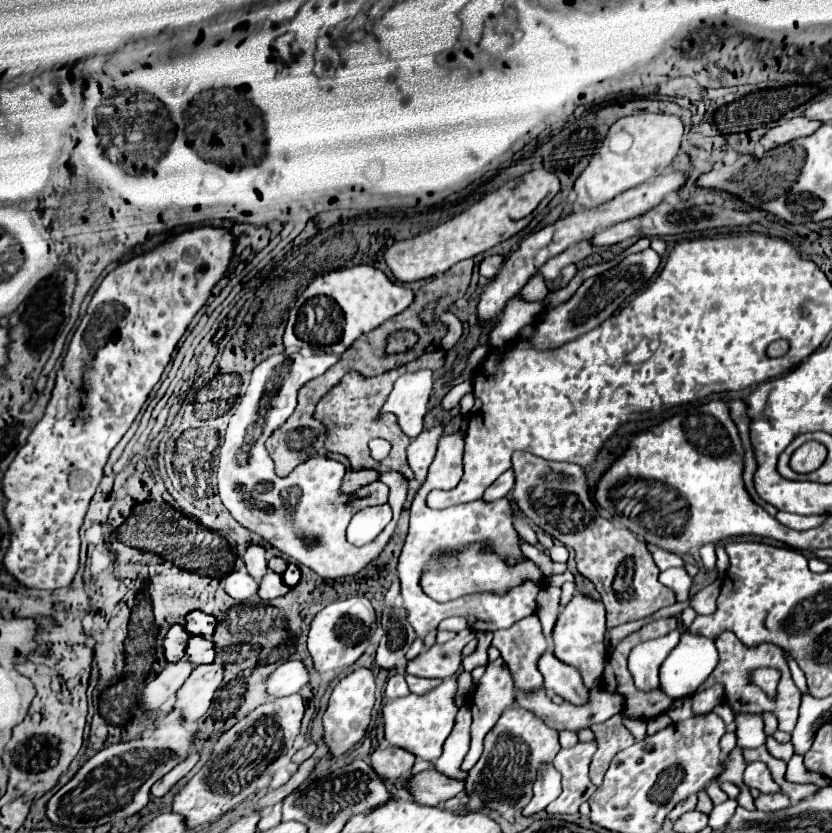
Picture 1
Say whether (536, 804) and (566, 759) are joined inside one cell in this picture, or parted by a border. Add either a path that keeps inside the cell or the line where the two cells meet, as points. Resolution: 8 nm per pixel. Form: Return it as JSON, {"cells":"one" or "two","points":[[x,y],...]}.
{"cells":"two","points":[[546,810],[546,807],[554,799],[557,799],[557,796],[562,792],[561,773],[554,767],[553,762]]}

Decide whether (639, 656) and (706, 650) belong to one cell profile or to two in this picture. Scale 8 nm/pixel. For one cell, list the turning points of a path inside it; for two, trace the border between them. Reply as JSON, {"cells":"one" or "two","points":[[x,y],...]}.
{"cells":"two","points":[[659,689],[661,664],[664,663],[666,657],[680,642],[682,632]]}

